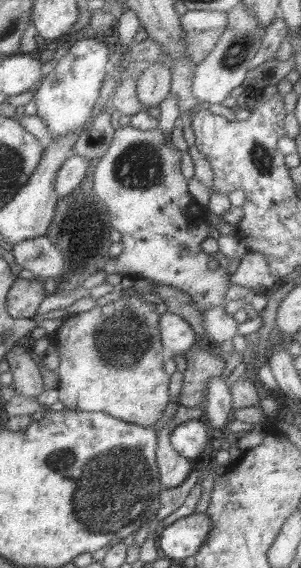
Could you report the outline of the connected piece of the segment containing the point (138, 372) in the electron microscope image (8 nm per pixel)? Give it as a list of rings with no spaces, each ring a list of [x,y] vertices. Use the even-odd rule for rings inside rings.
[[[128,291],[117,301],[88,312],[68,315],[52,336],[62,355],[59,400],[65,408],[87,412],[105,412],[125,423],[153,427],[167,406],[169,374],[163,372],[159,342],[159,316],[153,304],[137,300]],[[141,318],[141,320],[123,320]]]

